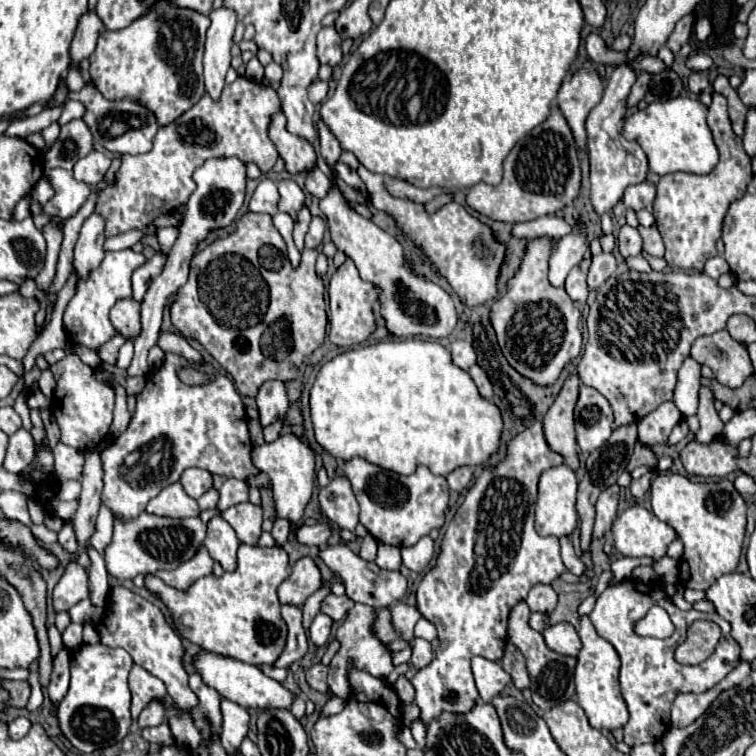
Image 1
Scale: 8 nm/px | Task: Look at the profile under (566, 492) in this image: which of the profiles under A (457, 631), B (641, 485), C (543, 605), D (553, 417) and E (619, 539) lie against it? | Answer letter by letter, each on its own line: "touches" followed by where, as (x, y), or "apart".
A: touches (535, 505)
B: apart
C: apart
D: touches (570, 467)
E: apart

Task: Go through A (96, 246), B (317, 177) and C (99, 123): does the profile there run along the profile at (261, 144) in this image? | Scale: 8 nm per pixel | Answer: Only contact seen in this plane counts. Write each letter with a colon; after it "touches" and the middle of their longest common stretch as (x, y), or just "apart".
A: touches (103, 222)
B: apart
C: touches (143, 152)

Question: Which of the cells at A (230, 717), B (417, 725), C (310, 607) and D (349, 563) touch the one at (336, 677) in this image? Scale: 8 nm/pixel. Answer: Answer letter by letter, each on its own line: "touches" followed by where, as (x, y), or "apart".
A: apart
B: apart
C: apart
D: touches (364, 604)

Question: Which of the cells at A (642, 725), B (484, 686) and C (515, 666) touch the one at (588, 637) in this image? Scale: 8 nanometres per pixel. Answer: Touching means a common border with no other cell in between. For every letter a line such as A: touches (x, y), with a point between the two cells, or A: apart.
A: touches (619, 667)
B: apart
C: apart

